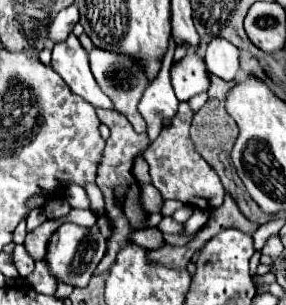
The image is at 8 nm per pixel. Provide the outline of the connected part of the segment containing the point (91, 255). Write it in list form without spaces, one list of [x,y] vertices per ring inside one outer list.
[[[62,223],[48,239],[46,255],[42,257],[42,261],[48,263],[48,271],[56,281],[62,281],[72,287],[86,287],[90,283],[90,277],[94,275],[96,265],[102,261],[104,253],[106,253],[106,241],[100,235],[98,227],[84,229],[76,223]]]

